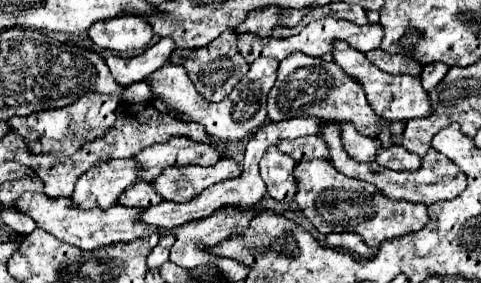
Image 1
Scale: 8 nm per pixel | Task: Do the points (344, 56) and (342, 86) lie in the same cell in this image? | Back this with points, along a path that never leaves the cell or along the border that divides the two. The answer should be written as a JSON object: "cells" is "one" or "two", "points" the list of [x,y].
{"cells":"two","points":[[330,55],[340,66],[341,72],[344,72],[345,76],[357,81],[357,84],[360,84],[362,88]]}

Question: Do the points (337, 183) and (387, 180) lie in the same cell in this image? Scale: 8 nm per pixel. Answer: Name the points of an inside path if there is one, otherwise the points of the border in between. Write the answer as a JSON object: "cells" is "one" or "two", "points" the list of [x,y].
{"cells":"two","points":[[332,165],[340,173],[346,175],[346,177],[359,179],[360,181],[375,185],[384,197],[388,197],[391,200]]}

